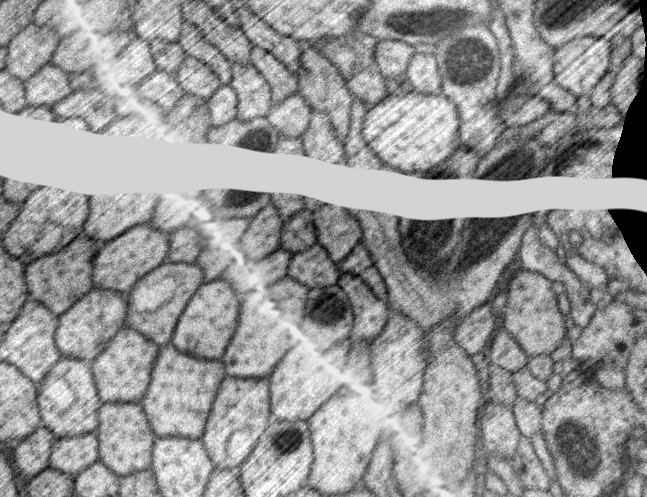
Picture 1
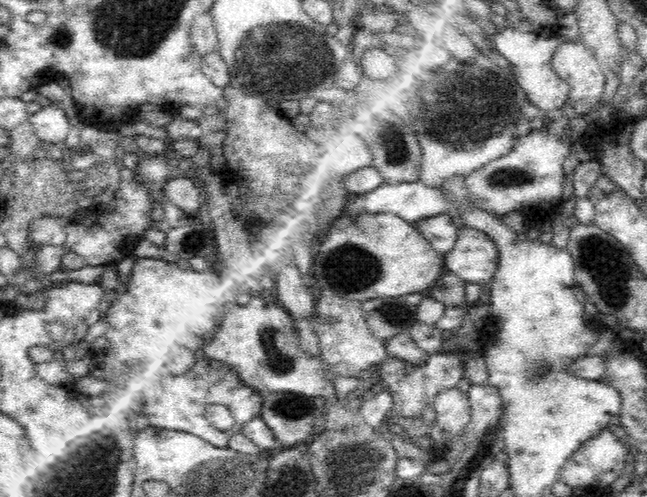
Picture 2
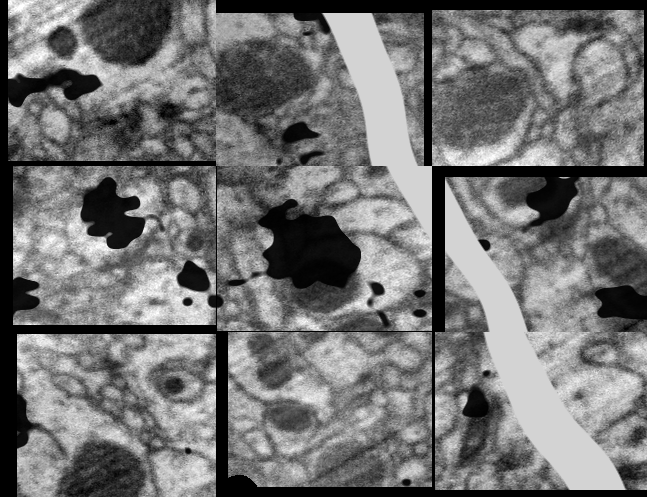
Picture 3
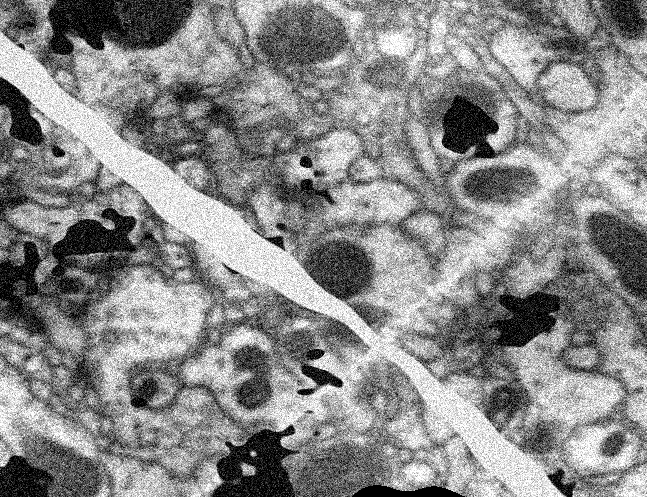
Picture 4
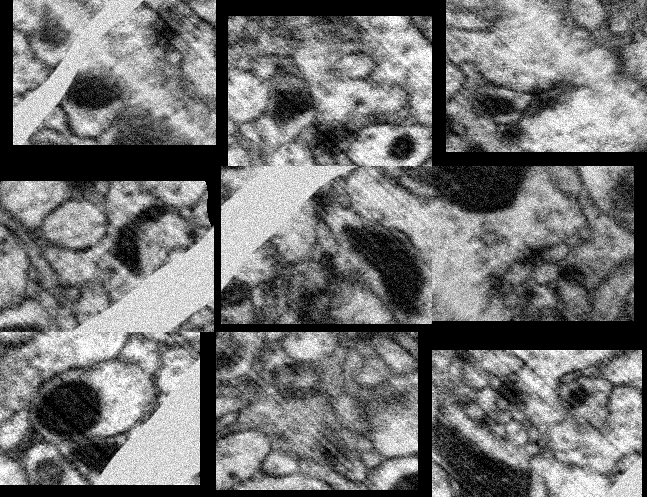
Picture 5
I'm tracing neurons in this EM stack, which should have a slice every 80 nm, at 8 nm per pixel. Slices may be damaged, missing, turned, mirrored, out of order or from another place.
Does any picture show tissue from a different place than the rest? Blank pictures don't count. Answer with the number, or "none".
1

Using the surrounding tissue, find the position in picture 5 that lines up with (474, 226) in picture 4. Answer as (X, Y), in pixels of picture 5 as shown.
(186, 345)

